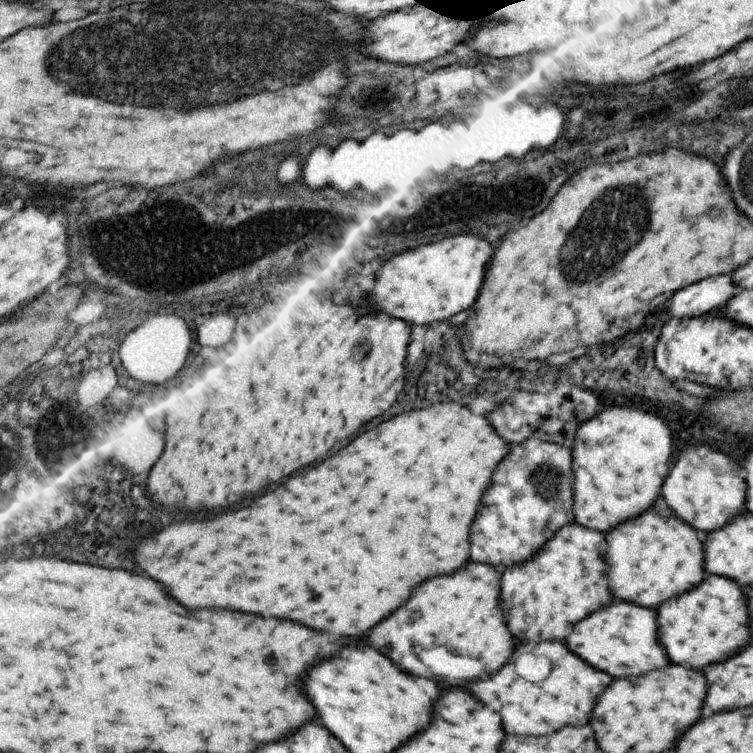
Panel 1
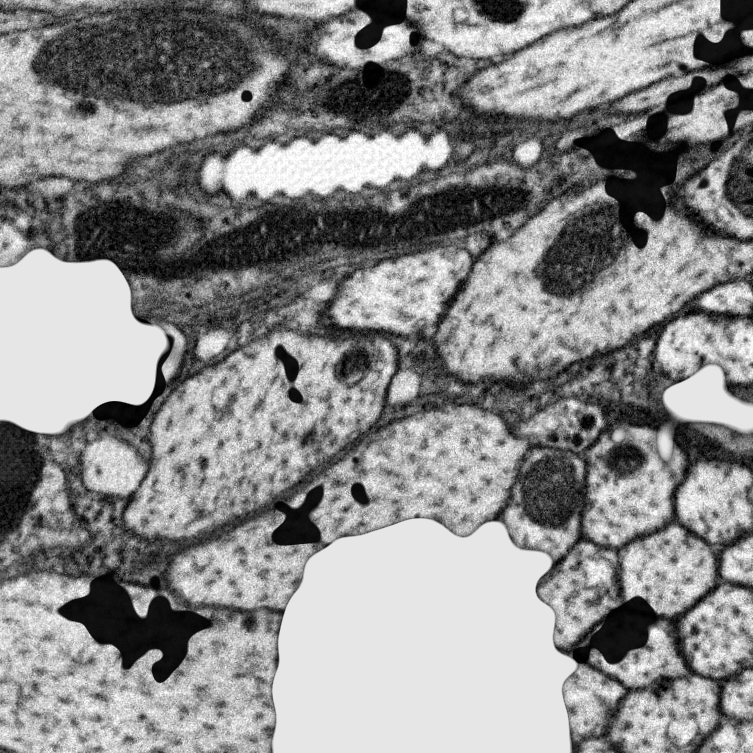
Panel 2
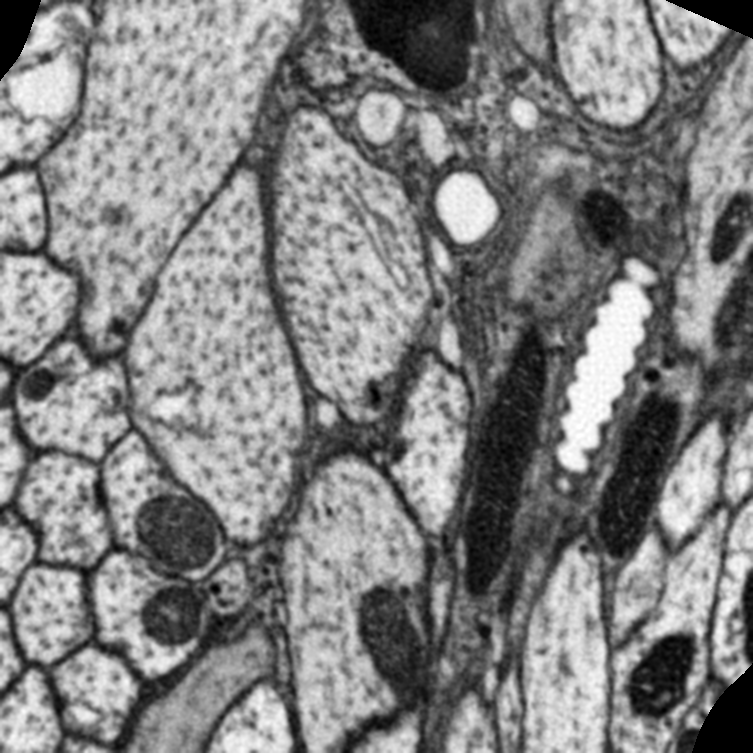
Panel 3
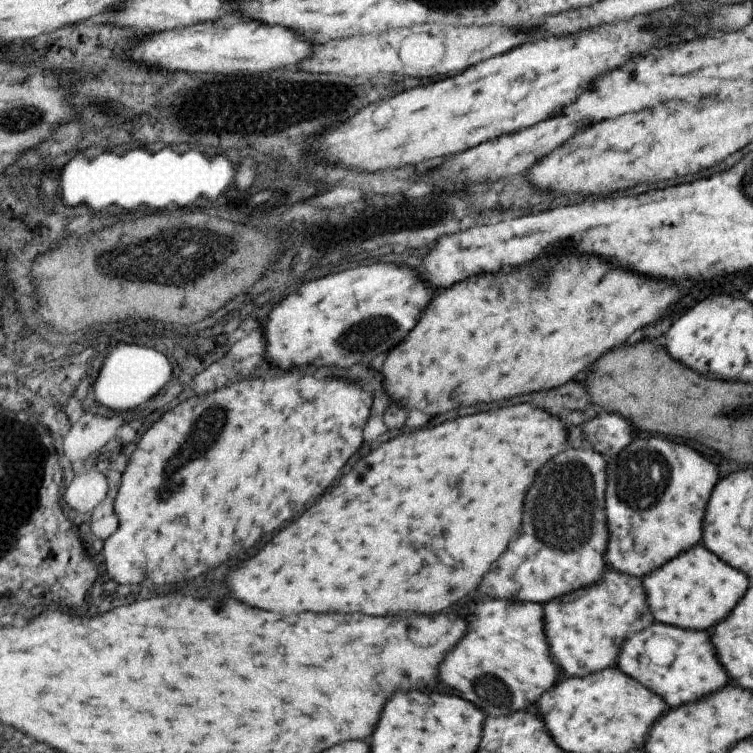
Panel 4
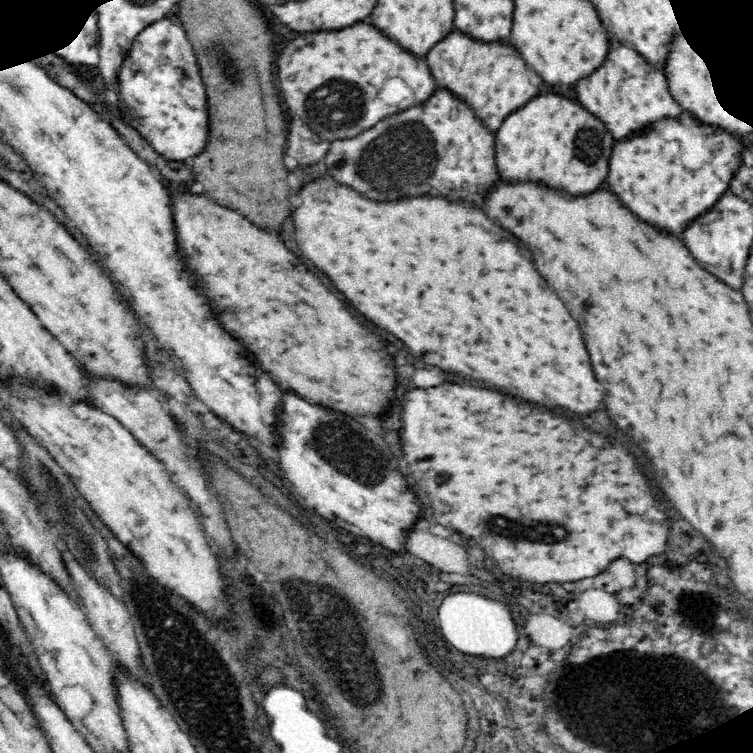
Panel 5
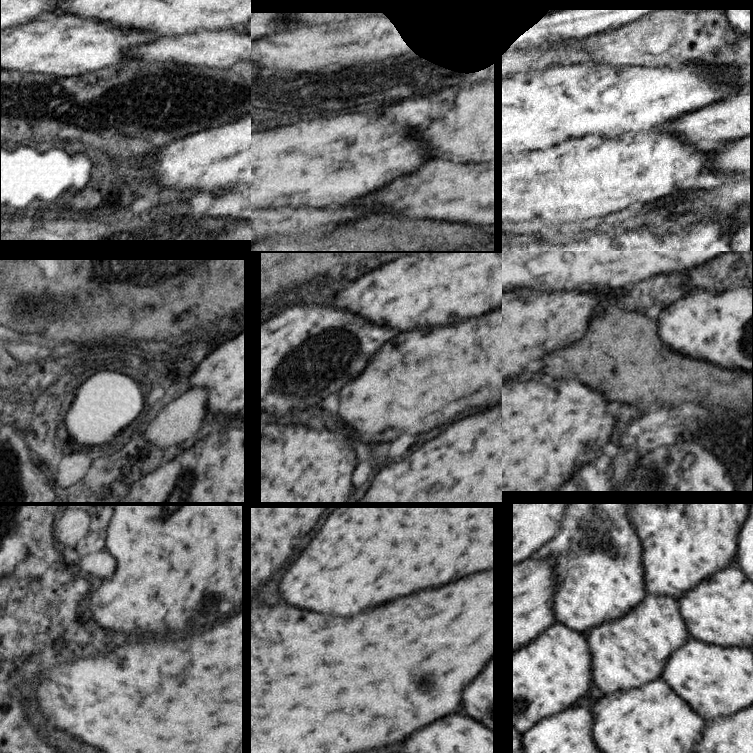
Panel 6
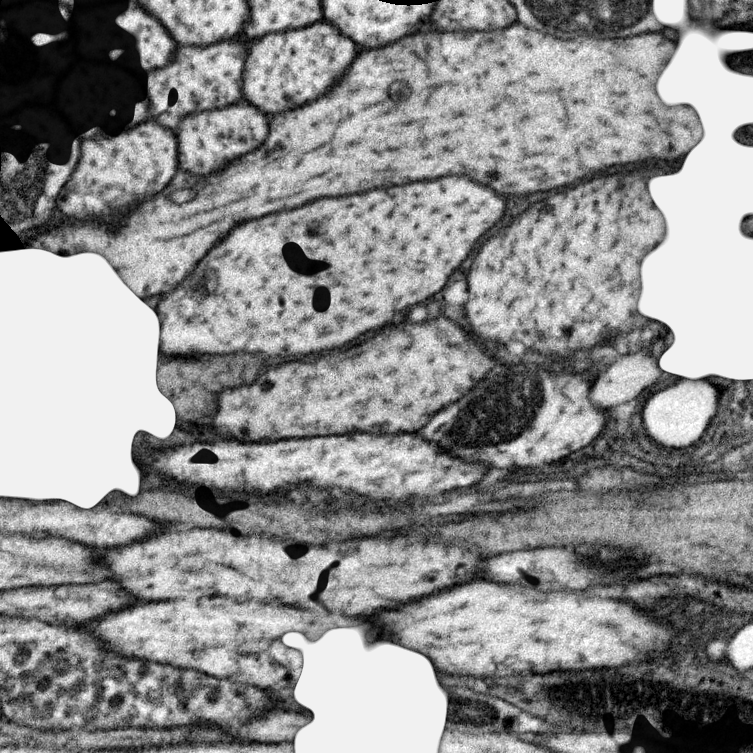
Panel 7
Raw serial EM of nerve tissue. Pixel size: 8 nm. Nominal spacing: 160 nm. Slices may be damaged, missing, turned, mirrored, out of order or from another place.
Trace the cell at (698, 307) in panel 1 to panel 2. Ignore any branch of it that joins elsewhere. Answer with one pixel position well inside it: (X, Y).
(738, 298)

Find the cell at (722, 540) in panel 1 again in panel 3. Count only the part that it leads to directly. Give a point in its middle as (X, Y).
(24, 729)

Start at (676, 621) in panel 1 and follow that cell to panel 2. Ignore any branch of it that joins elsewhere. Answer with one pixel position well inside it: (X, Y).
(724, 633)

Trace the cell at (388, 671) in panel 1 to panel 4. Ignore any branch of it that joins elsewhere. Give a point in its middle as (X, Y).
(423, 740)

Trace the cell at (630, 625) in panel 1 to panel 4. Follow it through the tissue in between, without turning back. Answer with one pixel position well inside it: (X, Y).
(682, 667)

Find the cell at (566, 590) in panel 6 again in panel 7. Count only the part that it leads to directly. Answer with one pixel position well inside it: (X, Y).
(208, 139)

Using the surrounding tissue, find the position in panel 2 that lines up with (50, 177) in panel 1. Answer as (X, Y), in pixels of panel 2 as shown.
(56, 172)

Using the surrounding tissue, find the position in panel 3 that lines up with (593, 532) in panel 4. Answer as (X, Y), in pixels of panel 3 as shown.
(130, 551)

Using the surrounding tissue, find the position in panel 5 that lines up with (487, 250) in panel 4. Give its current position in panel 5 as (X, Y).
(192, 353)

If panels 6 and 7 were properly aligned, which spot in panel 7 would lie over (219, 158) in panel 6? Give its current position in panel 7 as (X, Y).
(527, 629)

